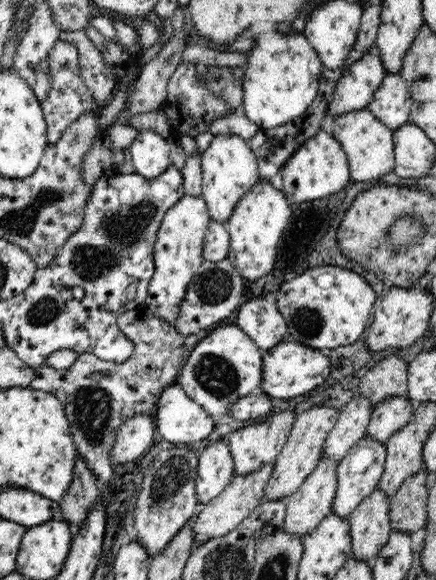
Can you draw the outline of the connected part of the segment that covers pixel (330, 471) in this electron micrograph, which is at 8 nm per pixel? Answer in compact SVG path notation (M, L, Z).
M322 459L311 472L301 487L290 496L284 498L286 510L284 514L284 524L282 531L294 537L303 538L309 535L319 524L330 514L332 500L336 492L336 470L337 466L330 459Z

